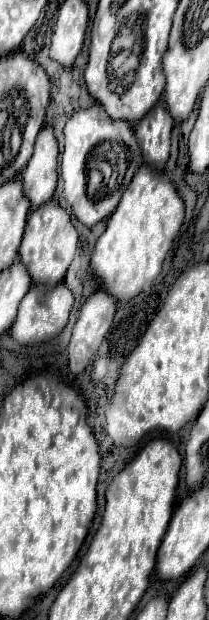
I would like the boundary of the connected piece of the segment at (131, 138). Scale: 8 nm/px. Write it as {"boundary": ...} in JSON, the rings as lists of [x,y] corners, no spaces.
{"boundary":[[[93,104],[91,108],[75,112],[65,124],[65,146],[63,146],[63,154],[61,154],[61,176],[63,176],[63,182],[65,182],[65,200],[73,208],[75,218],[89,228],[95,226],[99,220],[105,220],[113,214],[113,210],[117,208],[125,190],[125,188],[119,188],[105,196],[103,200],[91,200],[87,196],[87,190],[85,190],[85,160],[87,160],[87,154],[97,144],[101,144],[105,140],[119,140],[121,144],[127,146],[129,154],[135,154],[137,158],[141,156],[141,150],[139,150],[139,144],[137,144],[137,138],[133,134],[131,124],[125,122],[125,120],[111,120],[107,116],[107,112],[103,110],[103,106],[99,106],[99,104]]]}

